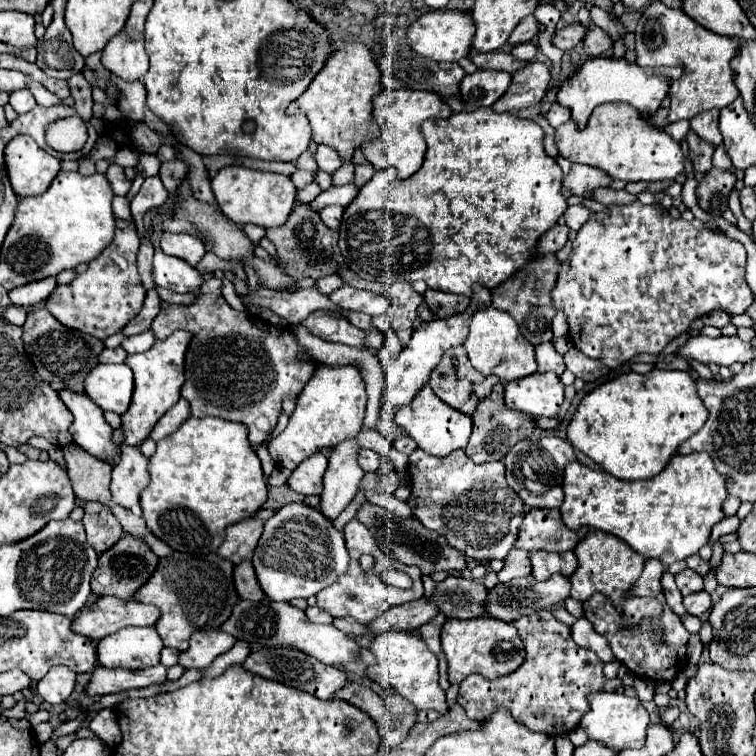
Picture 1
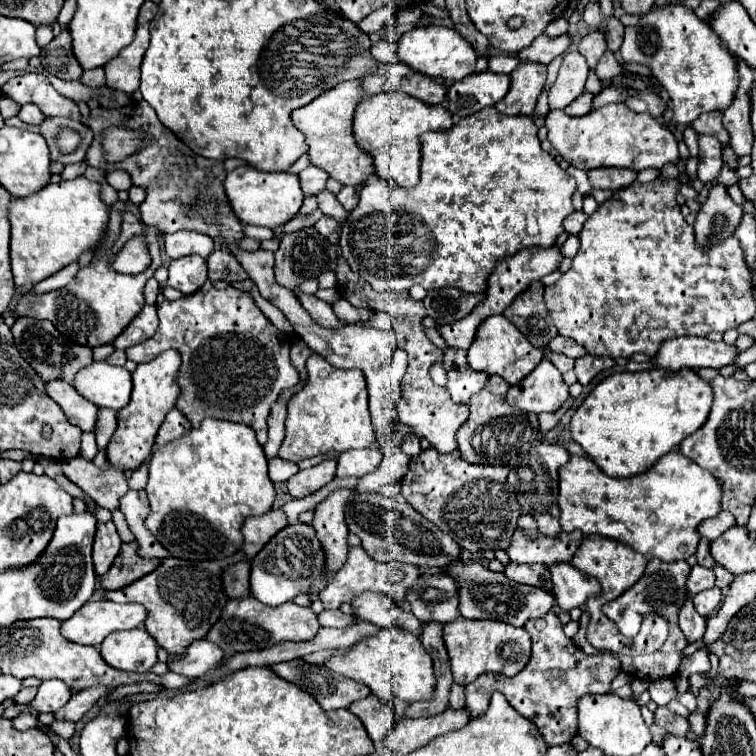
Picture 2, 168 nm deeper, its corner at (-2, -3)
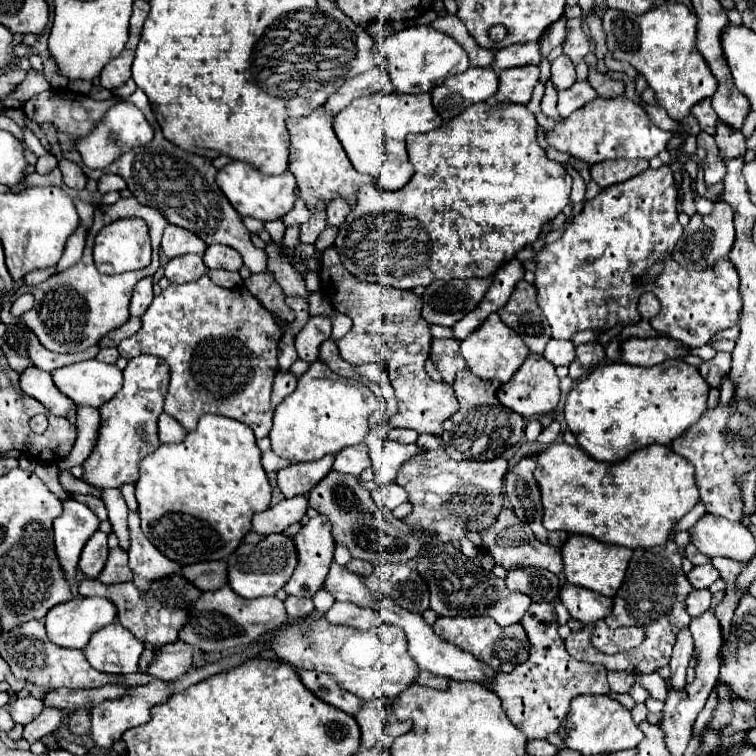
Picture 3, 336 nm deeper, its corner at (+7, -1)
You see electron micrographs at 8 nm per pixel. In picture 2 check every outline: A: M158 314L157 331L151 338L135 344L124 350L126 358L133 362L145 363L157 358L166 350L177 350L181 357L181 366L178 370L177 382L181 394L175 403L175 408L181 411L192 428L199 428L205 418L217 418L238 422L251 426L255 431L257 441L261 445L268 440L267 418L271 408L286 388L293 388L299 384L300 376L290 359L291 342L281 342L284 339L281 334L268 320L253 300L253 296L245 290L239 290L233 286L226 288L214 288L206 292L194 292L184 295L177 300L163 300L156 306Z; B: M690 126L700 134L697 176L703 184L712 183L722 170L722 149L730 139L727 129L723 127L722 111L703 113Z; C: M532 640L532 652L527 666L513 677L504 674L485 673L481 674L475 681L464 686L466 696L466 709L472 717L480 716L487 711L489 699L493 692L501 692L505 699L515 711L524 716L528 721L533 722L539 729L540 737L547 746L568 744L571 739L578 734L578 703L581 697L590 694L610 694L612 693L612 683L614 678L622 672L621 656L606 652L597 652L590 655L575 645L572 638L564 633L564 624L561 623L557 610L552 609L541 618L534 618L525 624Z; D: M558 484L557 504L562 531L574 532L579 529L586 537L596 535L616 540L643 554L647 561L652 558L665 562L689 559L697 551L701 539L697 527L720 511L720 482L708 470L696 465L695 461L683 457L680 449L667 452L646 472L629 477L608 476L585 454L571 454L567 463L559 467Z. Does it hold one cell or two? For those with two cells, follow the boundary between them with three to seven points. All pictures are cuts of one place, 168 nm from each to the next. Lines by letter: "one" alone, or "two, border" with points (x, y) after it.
A: one
B: two, border (700, 135), (712, 135), (723, 147)
C: one
D: one

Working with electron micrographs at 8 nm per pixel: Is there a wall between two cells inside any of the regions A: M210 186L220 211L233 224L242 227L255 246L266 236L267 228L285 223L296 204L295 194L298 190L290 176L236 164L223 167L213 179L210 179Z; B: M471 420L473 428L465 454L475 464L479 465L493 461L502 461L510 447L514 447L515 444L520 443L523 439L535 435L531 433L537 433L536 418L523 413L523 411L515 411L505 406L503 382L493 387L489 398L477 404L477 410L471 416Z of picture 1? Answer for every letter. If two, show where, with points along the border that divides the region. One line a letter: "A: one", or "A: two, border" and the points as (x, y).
A: two, border (240, 226), (247, 223), (258, 224), (265, 230)
B: one

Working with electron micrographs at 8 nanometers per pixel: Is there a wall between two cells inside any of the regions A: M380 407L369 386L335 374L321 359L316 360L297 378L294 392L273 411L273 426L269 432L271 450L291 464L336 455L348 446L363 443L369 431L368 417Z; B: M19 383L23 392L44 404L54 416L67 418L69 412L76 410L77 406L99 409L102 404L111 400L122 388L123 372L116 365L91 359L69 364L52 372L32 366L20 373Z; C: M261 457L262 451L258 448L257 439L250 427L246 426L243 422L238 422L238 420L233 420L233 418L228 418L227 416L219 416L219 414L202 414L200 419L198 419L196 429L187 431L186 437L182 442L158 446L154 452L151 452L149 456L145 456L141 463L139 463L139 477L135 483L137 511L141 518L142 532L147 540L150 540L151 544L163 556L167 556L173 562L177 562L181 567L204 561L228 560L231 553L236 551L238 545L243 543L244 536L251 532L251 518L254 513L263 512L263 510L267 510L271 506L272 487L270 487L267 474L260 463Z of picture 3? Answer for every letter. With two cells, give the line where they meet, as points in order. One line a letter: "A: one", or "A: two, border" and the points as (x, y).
A: one
B: two, border (51, 372), (53, 383), (77, 405)
C: one

